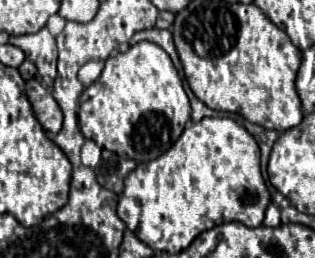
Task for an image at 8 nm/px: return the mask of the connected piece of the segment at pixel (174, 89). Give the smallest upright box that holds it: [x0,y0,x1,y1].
[79,41,191,163]

